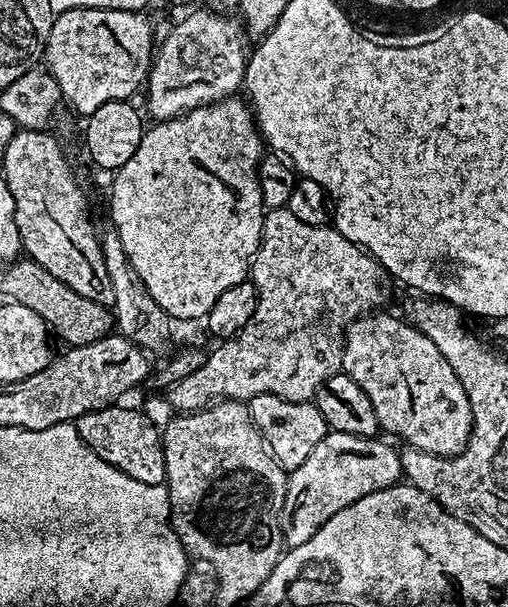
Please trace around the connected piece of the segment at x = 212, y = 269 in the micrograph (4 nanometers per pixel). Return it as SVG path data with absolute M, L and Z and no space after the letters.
M233 95L216 101L213 105L203 105L197 109L191 109L180 117L172 117L168 121L156 121L145 128L142 135L142 143L138 143L138 151L130 155L130 160L122 163L122 167L115 170L112 181L112 221L111 228L118 231L118 239L122 239L122 247L126 255L130 255L130 264L142 283L146 283L146 291L154 295L154 303L162 307L169 317L180 321L196 321L207 318L210 307L218 303L222 291L234 287L238 283L249 280L252 271L252 260L260 246L260 236L264 226L264 214L266 212L262 203L262 187L260 186L260 161L264 157L266 146L260 135L260 128L256 125L247 100Z

